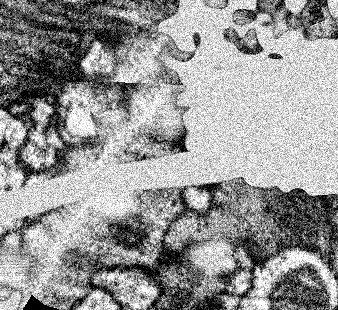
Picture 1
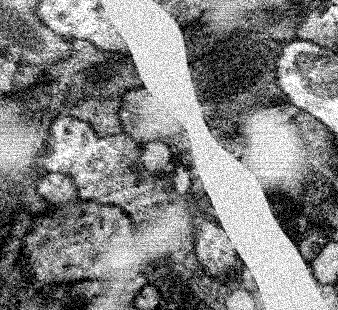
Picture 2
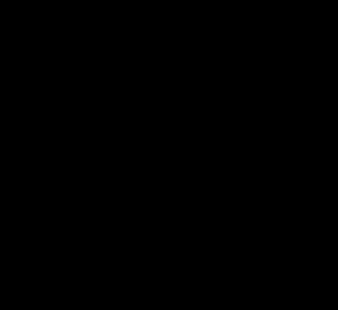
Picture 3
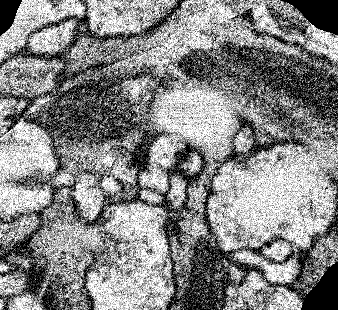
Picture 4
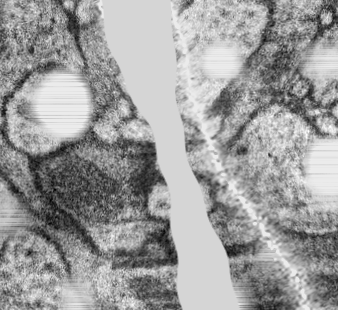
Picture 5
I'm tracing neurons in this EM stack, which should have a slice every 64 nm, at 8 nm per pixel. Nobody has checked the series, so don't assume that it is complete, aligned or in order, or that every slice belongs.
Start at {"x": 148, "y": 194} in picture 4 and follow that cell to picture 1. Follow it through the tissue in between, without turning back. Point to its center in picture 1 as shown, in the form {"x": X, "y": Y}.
{"x": 197, "y": 196}

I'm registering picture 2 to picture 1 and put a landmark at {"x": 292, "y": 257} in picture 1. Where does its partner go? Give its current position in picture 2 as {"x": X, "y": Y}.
{"x": 290, "y": 74}

